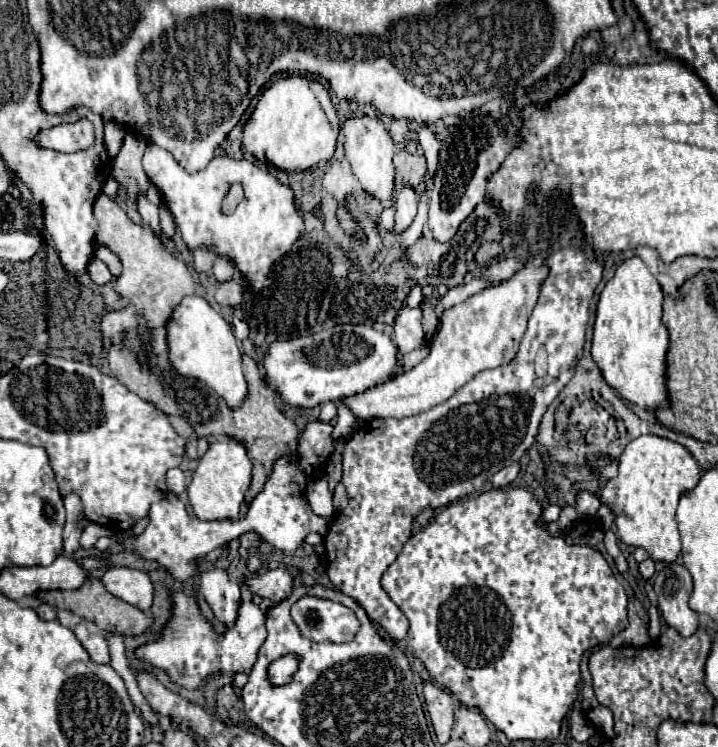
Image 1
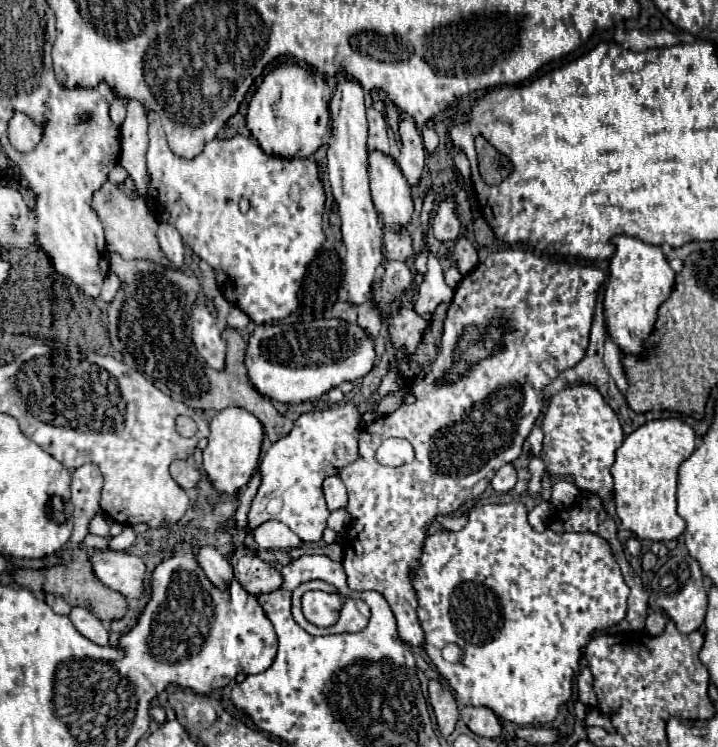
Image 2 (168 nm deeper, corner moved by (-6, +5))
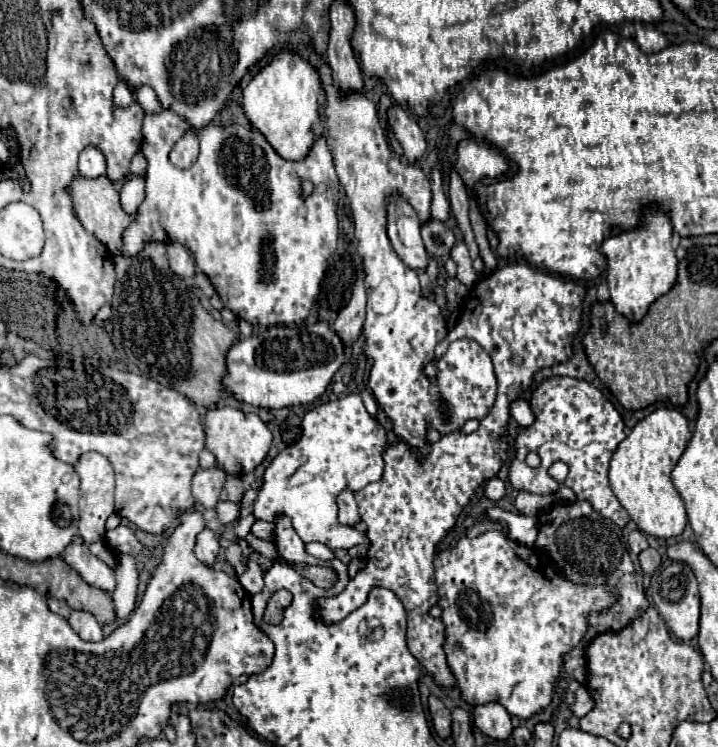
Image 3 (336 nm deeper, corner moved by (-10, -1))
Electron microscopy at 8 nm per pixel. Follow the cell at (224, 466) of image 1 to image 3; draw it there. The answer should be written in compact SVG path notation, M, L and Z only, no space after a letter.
M222 405L206 413L206 447L216 457L216 467L228 475L250 475L266 459L272 445L272 433L256 413L244 413L242 409Z

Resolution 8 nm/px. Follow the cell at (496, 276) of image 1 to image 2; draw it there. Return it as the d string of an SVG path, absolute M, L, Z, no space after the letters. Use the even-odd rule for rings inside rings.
M504 249L504 251L496 251L492 255L488 255L488 259L480 265L476 265L476 269L472 273L468 273L460 285L454 289L454 297L452 297L452 305L448 309L448 317L444 321L444 333L442 333L442 341L440 341L440 347L438 347L438 355L436 355L436 361L430 365L428 373L424 375L424 379L420 379L416 385L414 385L414 397L416 397L416 403L414 405L402 405L400 409L396 409L392 415L386 415L378 421L374 421L372 425L368 425L362 435L360 435L360 459L350 463L348 467L342 469L340 473L340 479L344 481L346 489L348 489L348 507L346 511L354 517L354 523L352 527L348 529L348 533L344 535L344 571L346 571L346 577L348 577L348 587L350 589L374 589L378 593L382 593L386 597L386 601L390 603L394 615L396 615L396 621L398 621L398 635L404 643L412 645L412 647L424 647L424 631L420 627L420 621L418 621L418 615L416 615L416 607L418 607L418 601L416 601L416 591L414 591L414 585L412 585L412 573L414 569L418 569L420 565L420 553L422 553L422 545L424 545L424 539L426 539L426 531L428 527L436 521L438 515L448 515L452 511L456 511L462 503L466 503L468 499L480 495L486 485L490 483L490 479L494 477L494 473L506 465L506 463L512 463L516 457L520 457L522 453L522 443L524 439L528 437L528 433L532 431L534 423L536 423L536 417L540 415L540 409L542 409L542 391L544 387L564 369L570 369L574 367L586 353L586 347L588 347L588 333L590 333L590 323L592 323L592 313L594 313L594 305L596 305L596 293L598 293L598 287L602 285L604 281L604 271L600 271L598 267L594 265L588 265L588 263L564 263L564 261L550 261L546 257L538 257L538 255L532 255L530 251L516 251L516 249ZM516 279L522 279L522 287L518 289L516 293ZM490 325L504 325L506 327L506 333L502 337L502 347L492 353L490 357L478 361L472 365L472 369L466 371L466 375L450 381L450 383L444 383L444 375L454 369L454 363L456 363L456 343L460 339L460 335L464 333L466 327L478 327L478 329L484 329L484 327L490 327ZM522 419L522 435L514 437L516 433L516 423ZM388 437L404 437L412 443L414 451L416 451L416 457L412 463L406 463L406 465L400 465L400 467L384 467L384 465L378 465L376 459L374 459L374 453L376 449L380 447L380 443ZM512 437L512 439L510 439Z

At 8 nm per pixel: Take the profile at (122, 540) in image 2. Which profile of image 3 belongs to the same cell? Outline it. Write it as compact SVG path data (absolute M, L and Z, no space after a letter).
M120 555L116 561L116 591L112 593L112 601L116 603L118 619L128 619L136 607L138 588L138 569L134 555Z

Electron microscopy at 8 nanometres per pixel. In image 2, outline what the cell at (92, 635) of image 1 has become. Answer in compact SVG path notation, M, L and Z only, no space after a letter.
M72 607L68 617L70 617L74 627L84 637L88 637L90 641L94 641L98 645L108 645L108 631L106 631L106 627L88 609L84 609L84 607Z

